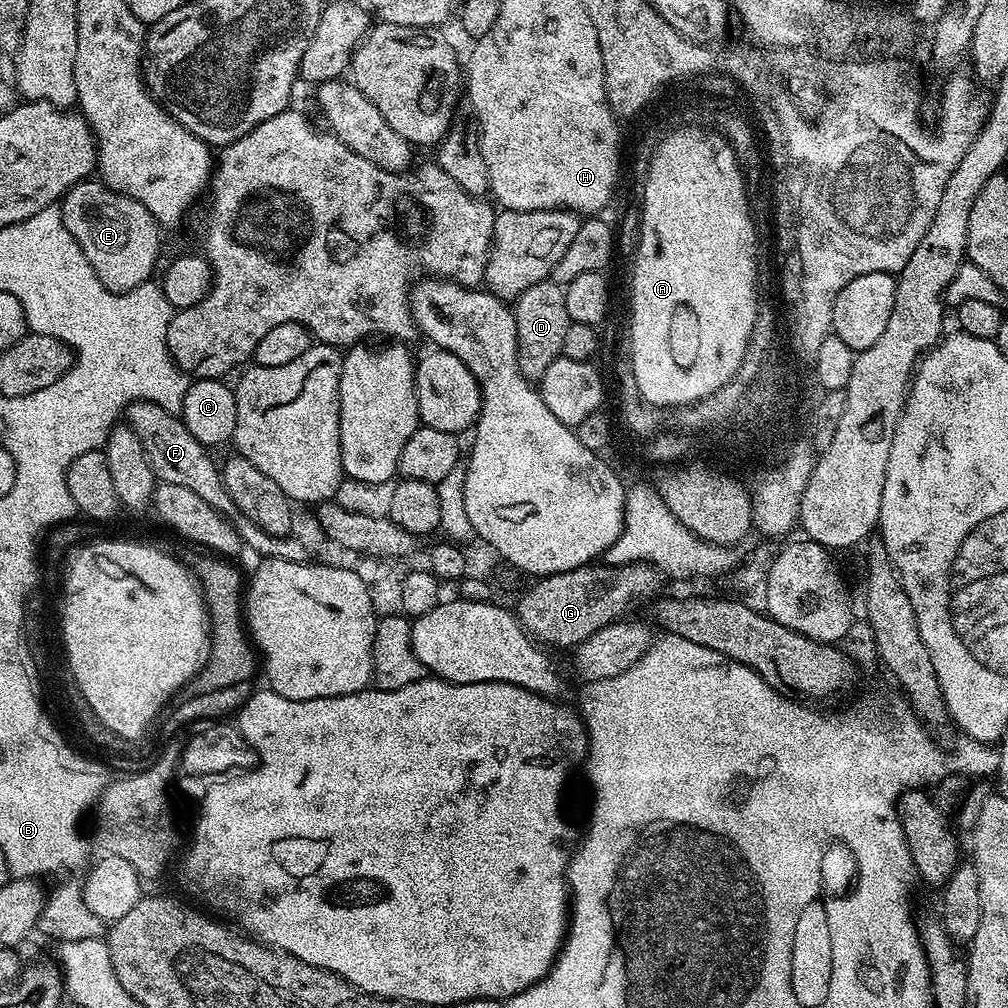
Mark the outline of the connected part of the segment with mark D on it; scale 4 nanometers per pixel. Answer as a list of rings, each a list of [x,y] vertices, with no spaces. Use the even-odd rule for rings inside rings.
[[[549,278],[530,286],[530,290],[517,296],[514,301],[514,311],[516,313],[516,349],[518,350],[520,373],[528,380],[536,382],[539,381],[542,374],[546,374],[546,366],[550,366],[550,362],[554,362],[562,355],[562,342],[566,339],[566,330],[570,323],[566,314],[566,294],[561,285]]]

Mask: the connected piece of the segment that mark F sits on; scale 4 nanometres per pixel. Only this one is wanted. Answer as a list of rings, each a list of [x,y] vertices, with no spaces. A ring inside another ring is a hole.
[[[136,400],[126,409],[126,424],[134,430],[134,434],[138,434],[146,450],[146,458],[150,458],[150,466],[157,481],[186,486],[186,490],[194,490],[198,498],[210,502],[210,506],[214,506],[214,510],[218,510],[223,516],[232,518],[237,515],[234,502],[220,477],[217,461],[212,461],[212,456],[208,453],[211,451],[200,444],[198,438],[190,434],[190,430],[186,430],[184,421],[177,413],[168,412],[149,400]]]

